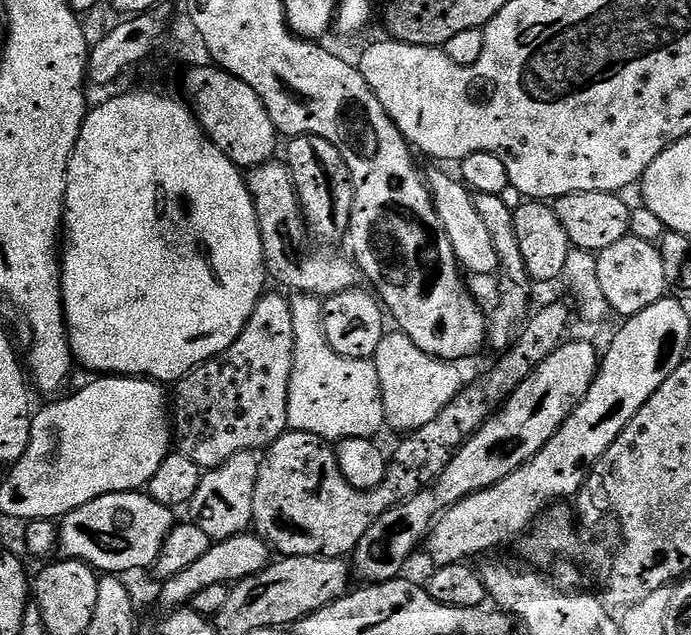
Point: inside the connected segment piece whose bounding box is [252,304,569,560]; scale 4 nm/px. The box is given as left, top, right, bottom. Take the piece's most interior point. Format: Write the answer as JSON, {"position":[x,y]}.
{"position":[302,506]}

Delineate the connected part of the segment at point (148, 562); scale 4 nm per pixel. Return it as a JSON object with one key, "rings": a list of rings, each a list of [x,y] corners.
{"rings":[[[147,491],[111,492],[102,498],[94,498],[94,502],[86,502],[86,506],[78,506],[70,515],[59,521],[59,551],[69,560],[81,560],[95,568],[100,574],[125,574],[135,568],[151,569],[155,565],[158,554],[174,527],[173,509],[154,502]]]}

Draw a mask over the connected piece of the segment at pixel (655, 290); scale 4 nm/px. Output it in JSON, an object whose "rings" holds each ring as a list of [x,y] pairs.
{"rings":[[[629,234],[622,238],[622,242],[614,242],[614,246],[606,246],[606,250],[595,253],[595,258],[598,286],[611,311],[620,315],[620,318],[638,314],[646,310],[646,306],[654,306],[654,302],[669,295],[666,262],[662,262],[662,254],[657,245],[642,242],[642,238],[634,238]]]}

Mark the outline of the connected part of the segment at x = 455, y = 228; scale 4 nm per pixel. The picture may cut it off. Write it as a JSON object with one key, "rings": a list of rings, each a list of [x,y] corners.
{"rings":[[[428,170],[426,179],[428,191],[432,194],[432,204],[438,214],[441,231],[444,231],[450,238],[457,265],[469,277],[470,275],[495,277],[499,273],[500,263],[494,254],[494,242],[490,242],[490,234],[476,209],[473,193],[465,188],[457,177],[452,178],[440,170]]]}

